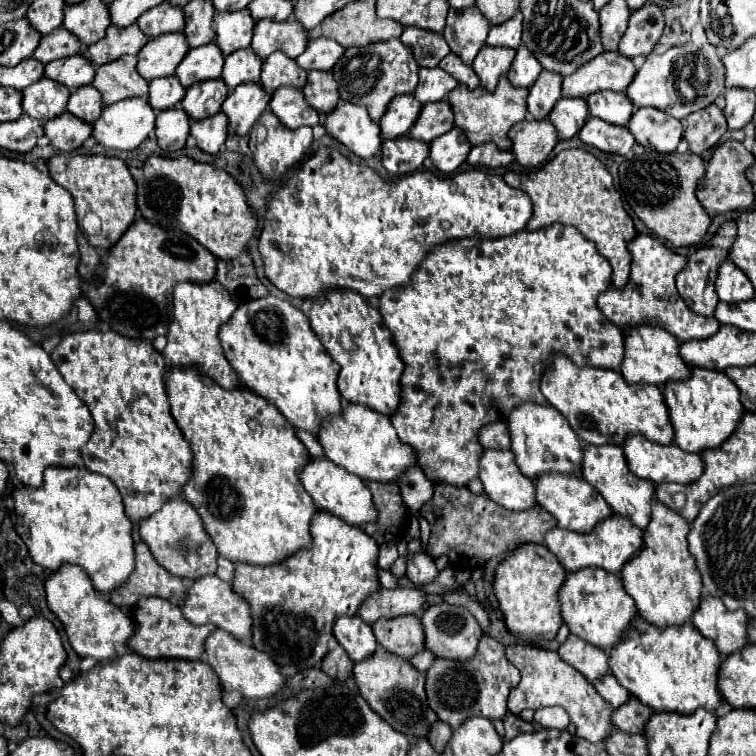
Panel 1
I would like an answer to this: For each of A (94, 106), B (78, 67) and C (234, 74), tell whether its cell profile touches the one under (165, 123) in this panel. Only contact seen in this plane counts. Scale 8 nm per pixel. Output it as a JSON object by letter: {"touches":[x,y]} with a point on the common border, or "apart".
{"A":"apart","B":"apart","C":"apart"}

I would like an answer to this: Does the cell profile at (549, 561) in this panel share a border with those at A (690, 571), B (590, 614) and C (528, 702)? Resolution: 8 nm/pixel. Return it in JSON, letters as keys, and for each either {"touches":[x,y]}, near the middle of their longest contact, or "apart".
{"A":"apart","B":{"touches":[558,599]},"C":{"touches":[527,641]}}

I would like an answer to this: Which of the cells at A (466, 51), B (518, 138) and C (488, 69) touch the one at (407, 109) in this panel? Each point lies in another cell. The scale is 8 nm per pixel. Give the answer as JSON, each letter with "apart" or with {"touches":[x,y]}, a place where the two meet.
{"A":"apart","B":"apart","C":"apart"}

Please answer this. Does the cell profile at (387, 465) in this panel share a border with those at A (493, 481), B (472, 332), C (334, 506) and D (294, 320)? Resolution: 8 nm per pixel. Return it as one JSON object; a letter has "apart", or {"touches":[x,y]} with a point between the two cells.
{"A":"apart","B":{"touches":[402,441]},"C":{"touches":[343,468]},"D":{"touches":[329,415]}}

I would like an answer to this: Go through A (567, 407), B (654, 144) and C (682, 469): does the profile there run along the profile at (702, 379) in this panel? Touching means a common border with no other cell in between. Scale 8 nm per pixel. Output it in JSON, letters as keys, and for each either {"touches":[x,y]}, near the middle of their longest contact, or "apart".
{"A":{"touches":[668,414]},"B":"apart","C":{"touches":[685,450]}}

